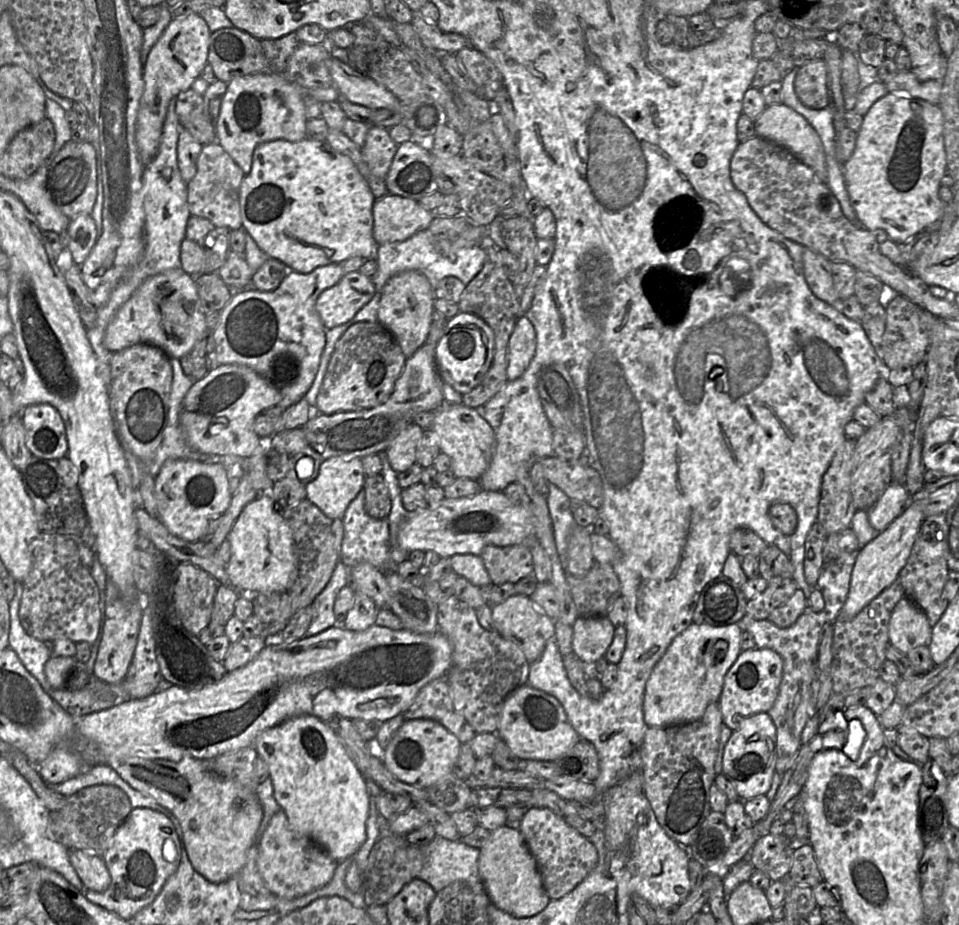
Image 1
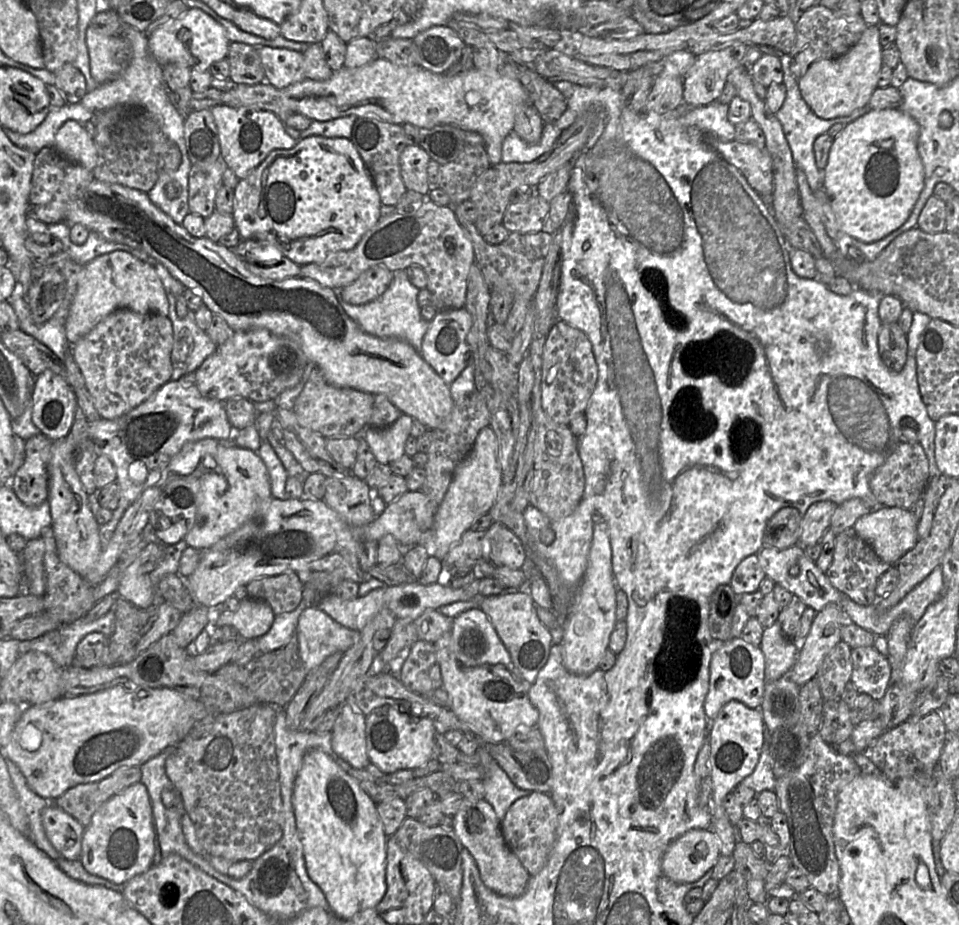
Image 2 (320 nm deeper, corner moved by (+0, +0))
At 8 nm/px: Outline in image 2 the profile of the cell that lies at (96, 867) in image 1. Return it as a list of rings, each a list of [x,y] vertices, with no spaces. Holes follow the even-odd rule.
[[[54,802],[43,810],[42,821],[48,840],[67,860],[80,860],[85,827]]]

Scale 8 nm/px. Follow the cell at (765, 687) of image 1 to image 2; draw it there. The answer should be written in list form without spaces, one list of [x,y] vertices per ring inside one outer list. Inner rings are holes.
[[[741,637],[715,643],[709,669],[709,687],[704,701],[708,720],[714,720],[721,708],[730,700],[738,700],[750,708],[763,702],[765,690],[765,657],[758,645],[746,642]]]

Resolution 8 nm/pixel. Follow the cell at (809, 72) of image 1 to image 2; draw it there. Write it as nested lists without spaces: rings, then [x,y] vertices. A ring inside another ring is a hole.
[[[816,4],[801,12],[796,22],[796,39],[790,53],[790,70],[796,80],[800,79],[815,62],[839,57],[848,52],[861,38],[868,27],[861,14],[836,16],[831,9]]]

